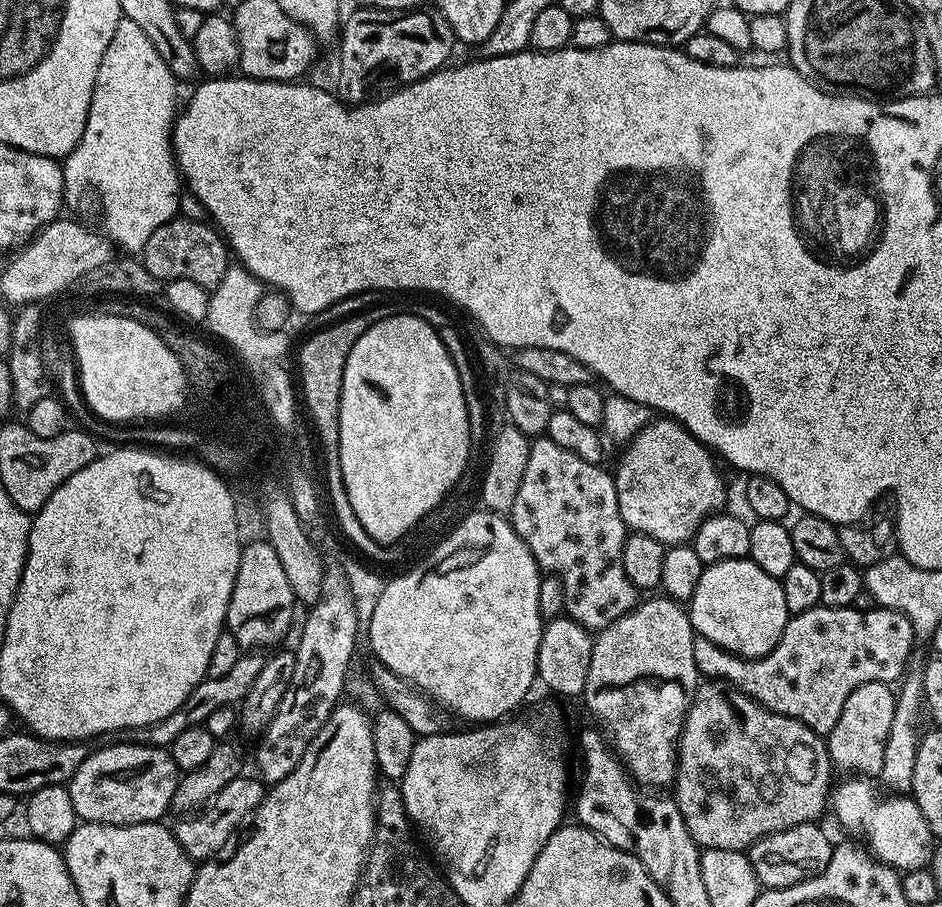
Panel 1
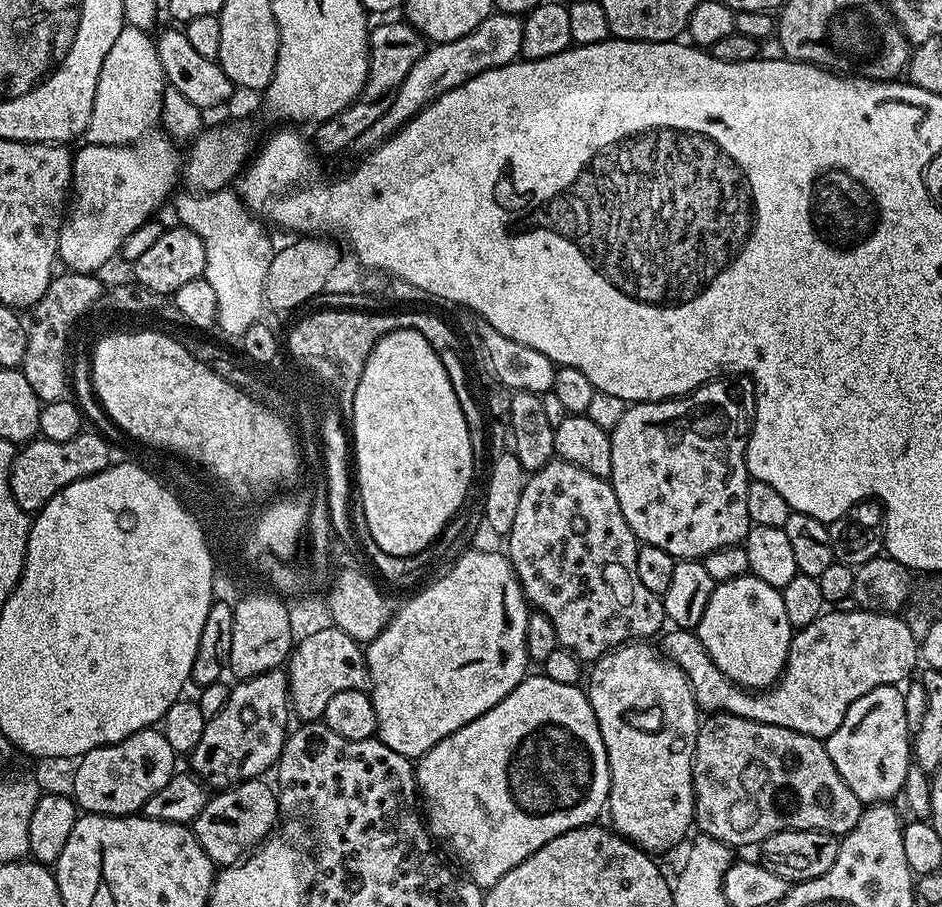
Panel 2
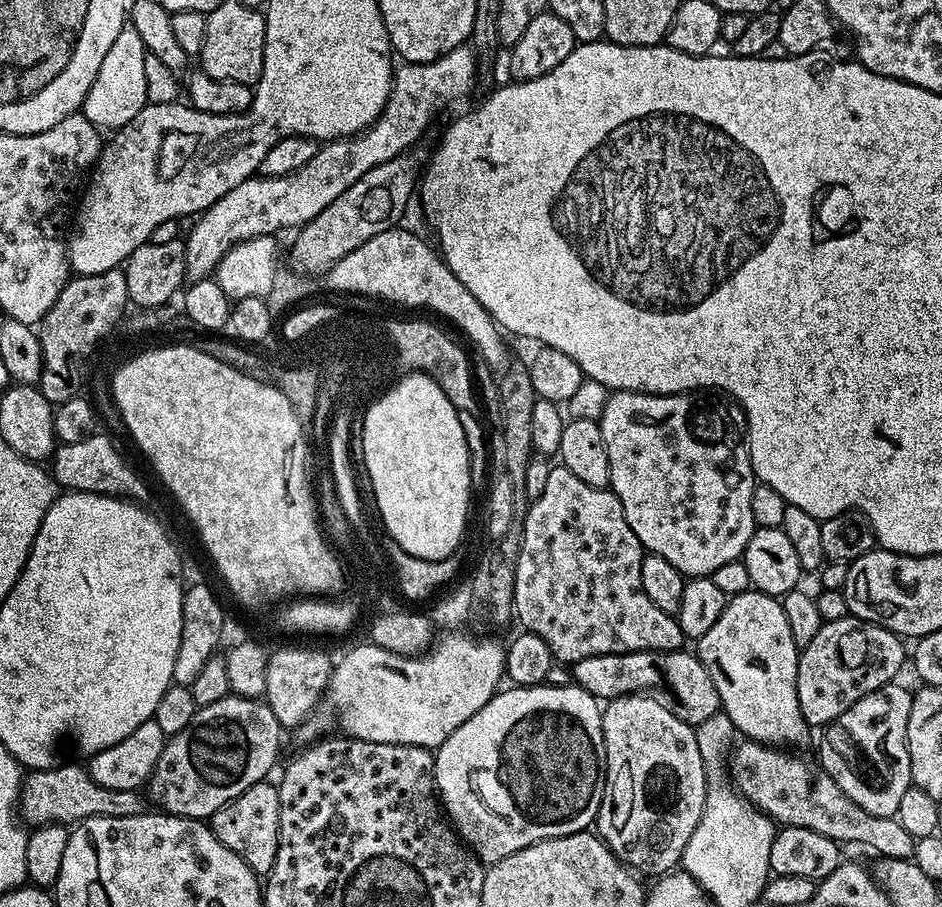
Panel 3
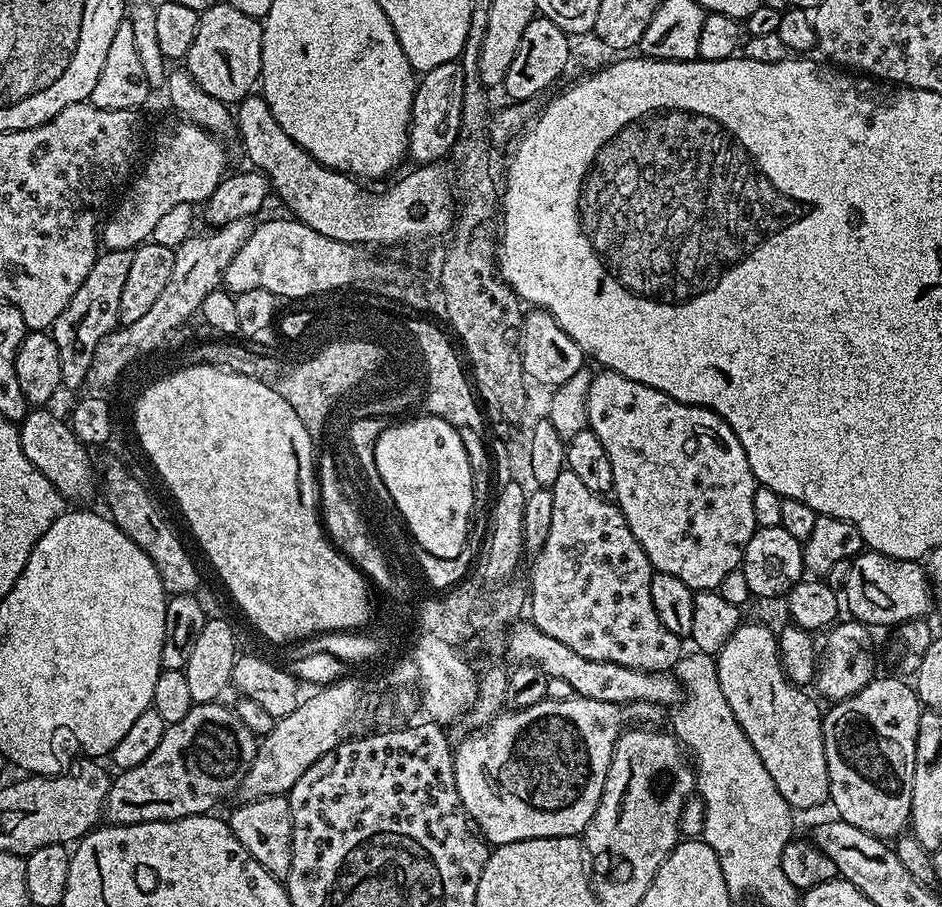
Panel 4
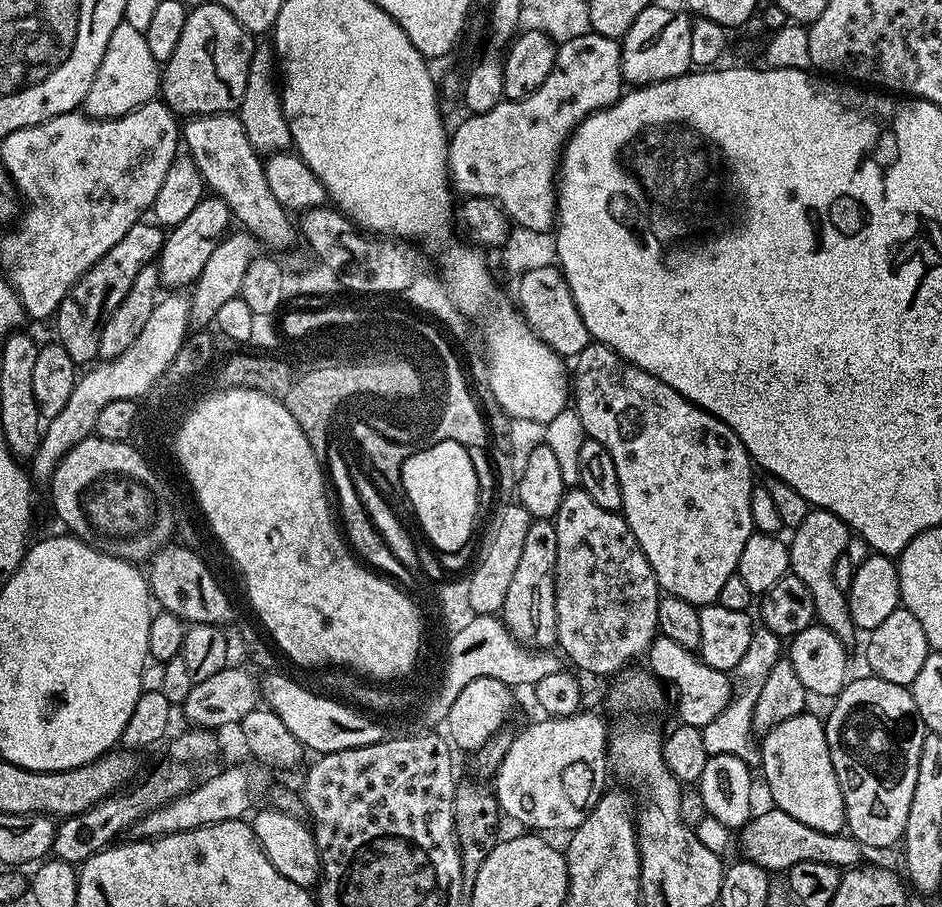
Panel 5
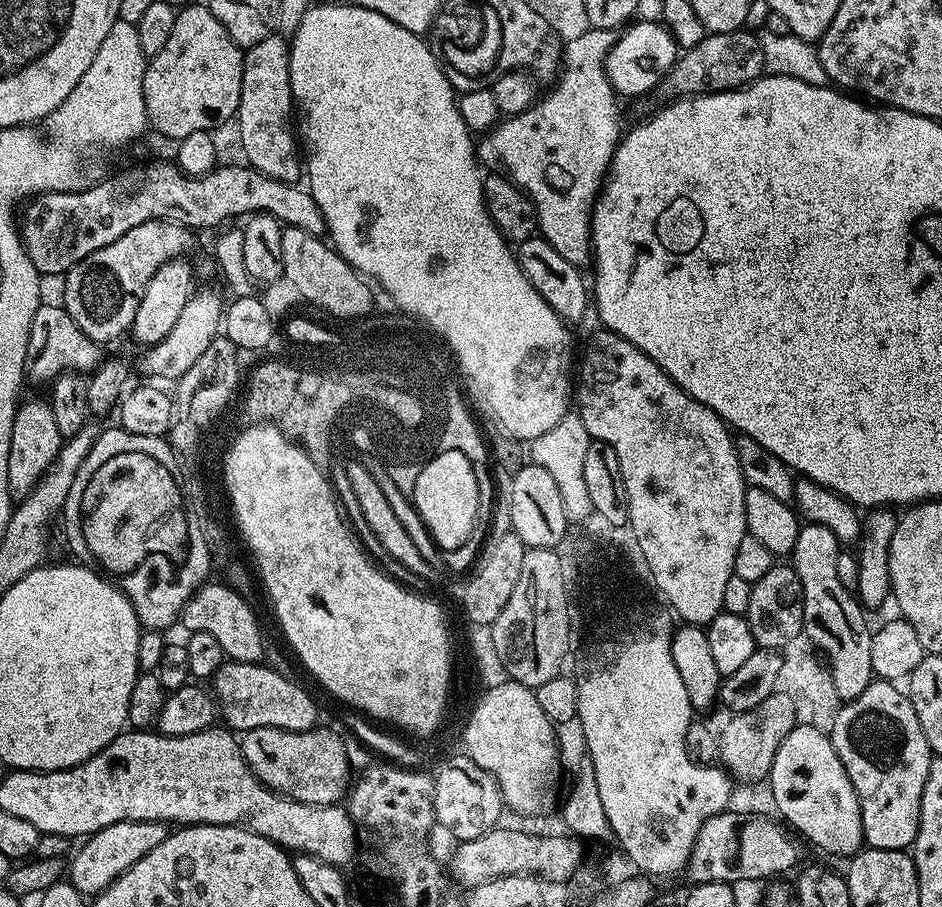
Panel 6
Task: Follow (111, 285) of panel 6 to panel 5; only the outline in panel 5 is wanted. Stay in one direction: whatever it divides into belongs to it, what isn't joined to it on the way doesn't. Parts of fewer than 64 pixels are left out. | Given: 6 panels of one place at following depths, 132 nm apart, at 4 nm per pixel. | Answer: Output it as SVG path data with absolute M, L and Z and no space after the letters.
M152 222L130 226L130 230L126 230L126 234L118 241L118 246L110 246L110 250L106 250L106 254L98 258L95 266L68 291L68 296L62 298L60 308L54 317L55 339L65 348L77 366L91 365L99 357L101 324L108 319L111 312L118 310L118 302L126 298L130 282L134 282L134 277L141 266L151 264L159 257L165 235L165 229Z

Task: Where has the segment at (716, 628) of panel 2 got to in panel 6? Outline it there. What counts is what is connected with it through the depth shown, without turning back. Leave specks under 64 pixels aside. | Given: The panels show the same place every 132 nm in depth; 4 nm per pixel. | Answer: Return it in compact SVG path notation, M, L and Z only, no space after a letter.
M797 723L774 754L772 769L766 777L767 784L772 791L772 800L781 812L779 815L801 837L804 835L810 843L817 844L832 856L851 858L860 851L864 844L860 803L834 750L832 737L824 728Z

